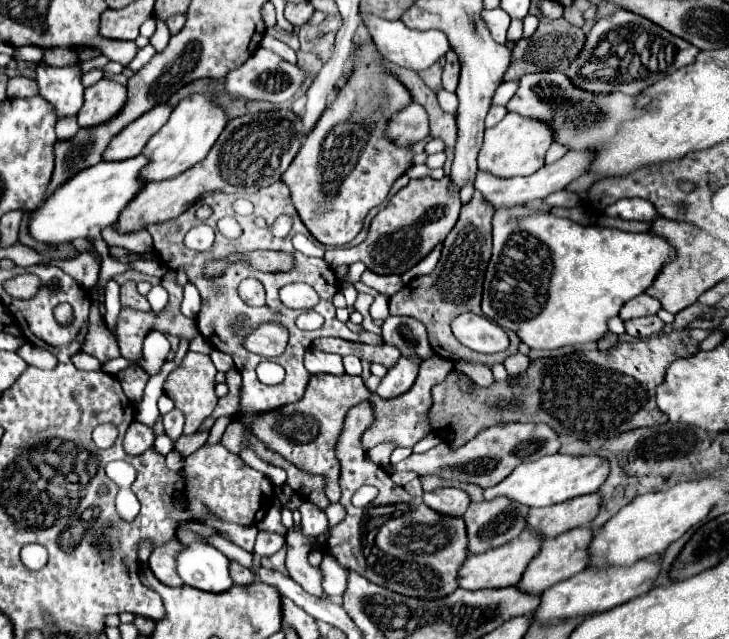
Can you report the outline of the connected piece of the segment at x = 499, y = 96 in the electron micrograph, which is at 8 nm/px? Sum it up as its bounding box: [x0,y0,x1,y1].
[492,80,518,106]

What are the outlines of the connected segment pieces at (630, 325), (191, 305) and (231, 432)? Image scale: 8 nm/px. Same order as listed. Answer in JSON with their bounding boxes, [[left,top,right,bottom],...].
[[624,316,664,338],[180,282,201,319],[222,420,244,452]]

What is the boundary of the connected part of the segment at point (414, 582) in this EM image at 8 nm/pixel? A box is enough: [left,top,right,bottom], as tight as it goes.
[328,402,468,600]

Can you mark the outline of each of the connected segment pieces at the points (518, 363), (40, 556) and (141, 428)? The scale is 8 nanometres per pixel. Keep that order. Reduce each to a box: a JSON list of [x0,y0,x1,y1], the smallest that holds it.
[[504,352,530,376],[22,544,48,570],[124,422,154,456]]

